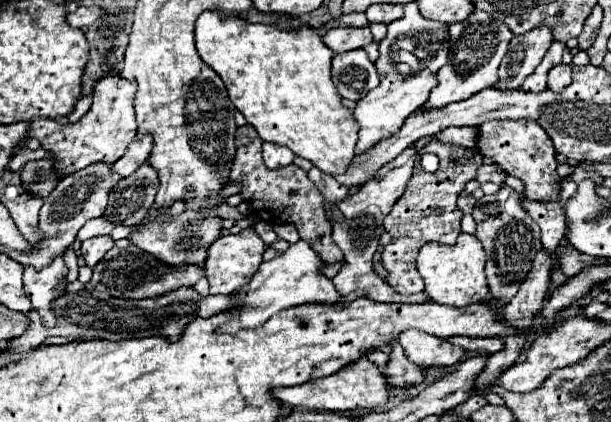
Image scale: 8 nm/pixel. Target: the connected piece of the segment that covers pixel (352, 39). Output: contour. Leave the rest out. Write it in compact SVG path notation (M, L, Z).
M336 26L336 28L330 28L322 40L326 42L326 46L328 46L330 50L344 52L344 50L362 48L362 46L374 42L374 36L372 36L372 32L370 32L368 26L366 26L366 28Z

